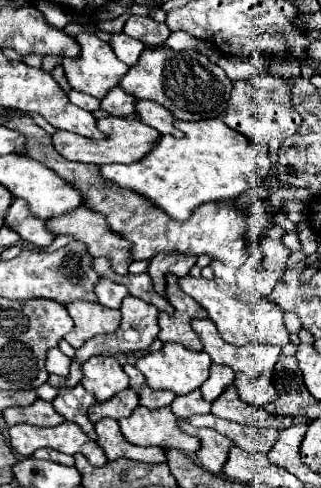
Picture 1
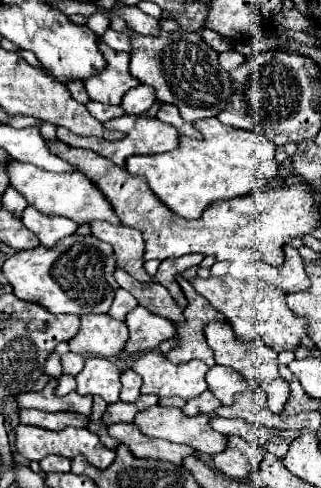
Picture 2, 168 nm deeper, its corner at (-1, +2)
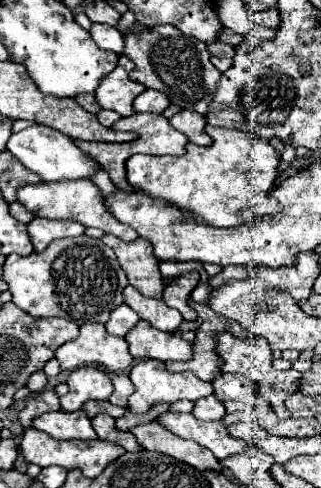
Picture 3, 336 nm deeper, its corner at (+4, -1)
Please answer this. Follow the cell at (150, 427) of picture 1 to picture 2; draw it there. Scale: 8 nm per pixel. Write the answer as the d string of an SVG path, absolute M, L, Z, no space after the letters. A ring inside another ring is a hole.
M154 405L150 409L144 409L134 417L134 425L148 437L162 437L162 439L172 441L172 443L190 445L198 453L214 455L214 453L220 453L226 447L226 437L222 433L214 431L208 421L210 421L210 415L186 417L178 407L162 407L162 405Z

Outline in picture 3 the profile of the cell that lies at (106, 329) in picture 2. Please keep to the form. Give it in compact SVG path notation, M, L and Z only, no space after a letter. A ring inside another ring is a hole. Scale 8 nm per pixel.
M97 322L81 326L77 340L71 340L69 344L57 348L55 358L59 360L61 370L101 364L111 372L119 372L133 364L133 356L127 350L125 338L113 338L107 334L105 326Z

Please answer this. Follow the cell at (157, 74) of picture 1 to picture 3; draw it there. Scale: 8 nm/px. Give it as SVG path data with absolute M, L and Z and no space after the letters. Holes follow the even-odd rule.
M163 24L161 30L153 28L143 30L139 34L127 34L123 54L135 64L135 70L129 74L133 82L143 84L145 88L153 88L153 80L139 80L139 78L155 78L155 90L165 92L171 104L195 110L201 116L207 114L221 72L211 64L205 42L181 34L175 26Z

